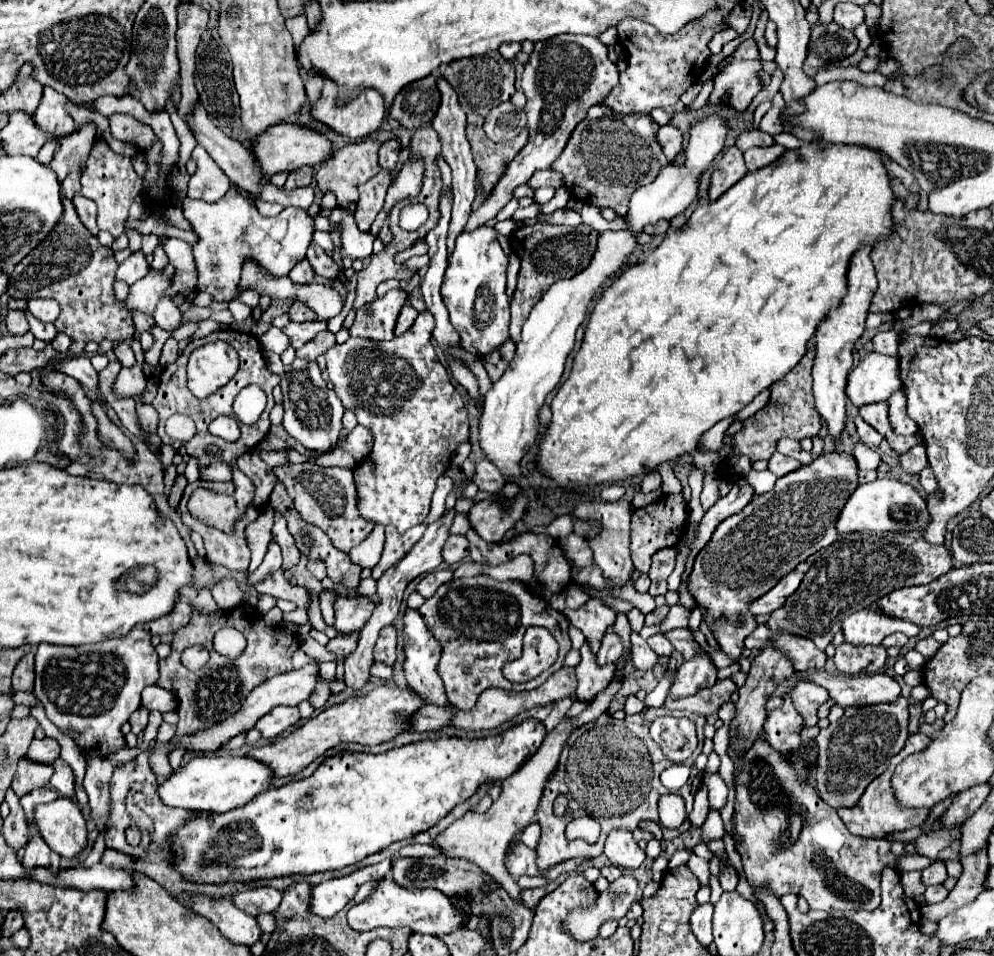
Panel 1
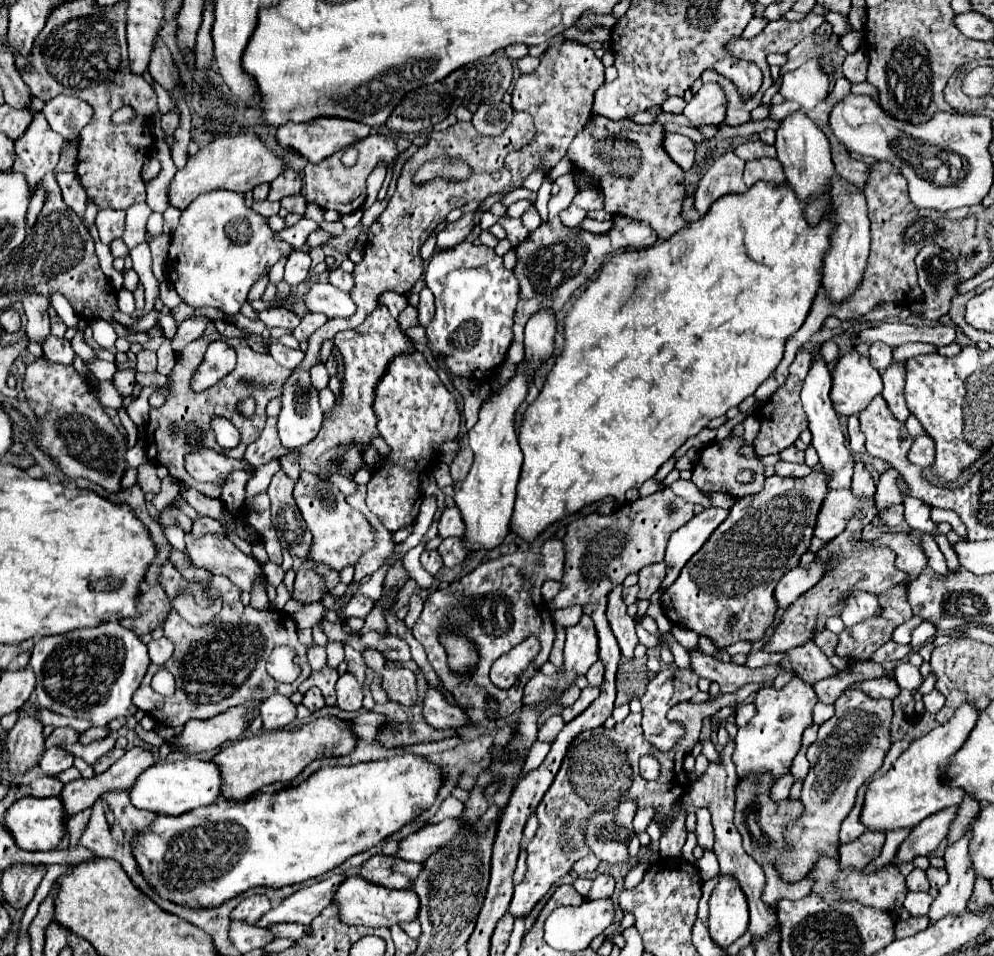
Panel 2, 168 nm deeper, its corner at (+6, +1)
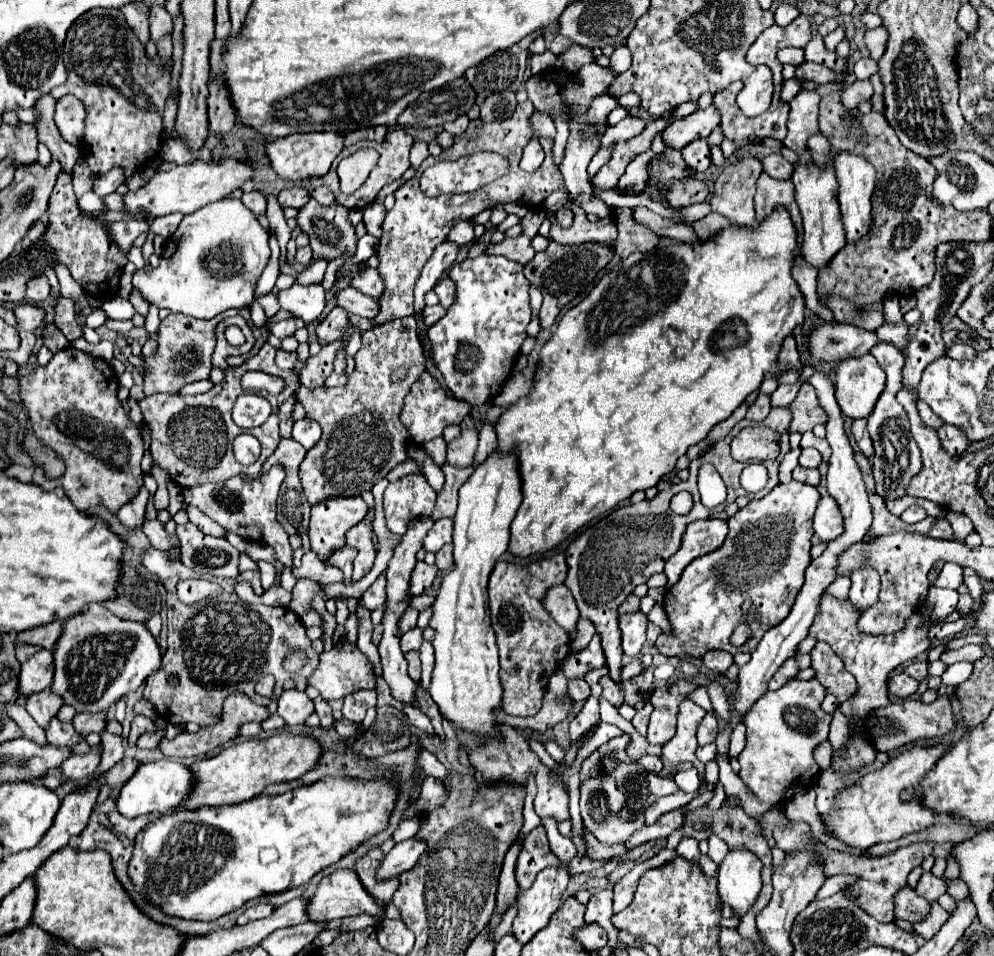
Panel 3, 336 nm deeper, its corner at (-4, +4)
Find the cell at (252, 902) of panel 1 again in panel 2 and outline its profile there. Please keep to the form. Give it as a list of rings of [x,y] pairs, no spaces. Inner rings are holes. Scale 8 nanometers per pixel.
[[[251,895],[247,899],[243,899],[231,913],[233,921],[245,921],[249,925],[257,923],[267,911],[271,909],[271,903],[265,895]]]

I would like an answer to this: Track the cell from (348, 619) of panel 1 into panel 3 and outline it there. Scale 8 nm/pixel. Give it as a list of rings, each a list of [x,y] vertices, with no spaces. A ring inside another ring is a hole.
[[[379,576],[361,596],[361,602],[365,604],[365,608],[369,610],[375,610],[379,606],[385,604],[385,578]]]

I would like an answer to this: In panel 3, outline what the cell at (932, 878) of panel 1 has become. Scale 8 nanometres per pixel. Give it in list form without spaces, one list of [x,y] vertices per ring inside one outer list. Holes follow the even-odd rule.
[[[923,872],[915,892],[925,900],[937,900],[941,894],[947,892],[947,884],[943,878],[937,878],[933,872]]]

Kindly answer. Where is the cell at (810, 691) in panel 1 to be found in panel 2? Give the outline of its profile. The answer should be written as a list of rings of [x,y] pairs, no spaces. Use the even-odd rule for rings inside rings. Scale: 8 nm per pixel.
[[[797,677],[789,681],[783,689],[763,687],[753,701],[757,713],[743,729],[739,729],[735,737],[735,751],[731,759],[735,763],[739,779],[759,779],[759,775],[769,773],[771,779],[777,781],[785,773],[789,773],[793,757],[801,747],[801,735],[813,723],[811,713],[815,703],[817,703],[815,689],[799,681]]]

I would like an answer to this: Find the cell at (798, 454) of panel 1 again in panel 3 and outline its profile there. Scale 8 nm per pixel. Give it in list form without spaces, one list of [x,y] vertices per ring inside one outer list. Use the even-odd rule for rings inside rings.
[[[803,448],[799,456],[799,464],[805,468],[817,468],[821,462],[821,454],[815,448]]]

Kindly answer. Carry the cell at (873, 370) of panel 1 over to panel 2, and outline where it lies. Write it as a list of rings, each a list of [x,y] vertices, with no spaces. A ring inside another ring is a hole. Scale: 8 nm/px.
[[[851,349],[837,359],[831,375],[833,407],[839,415],[845,417],[859,415],[883,389],[879,371],[873,369],[869,357],[857,349]]]

